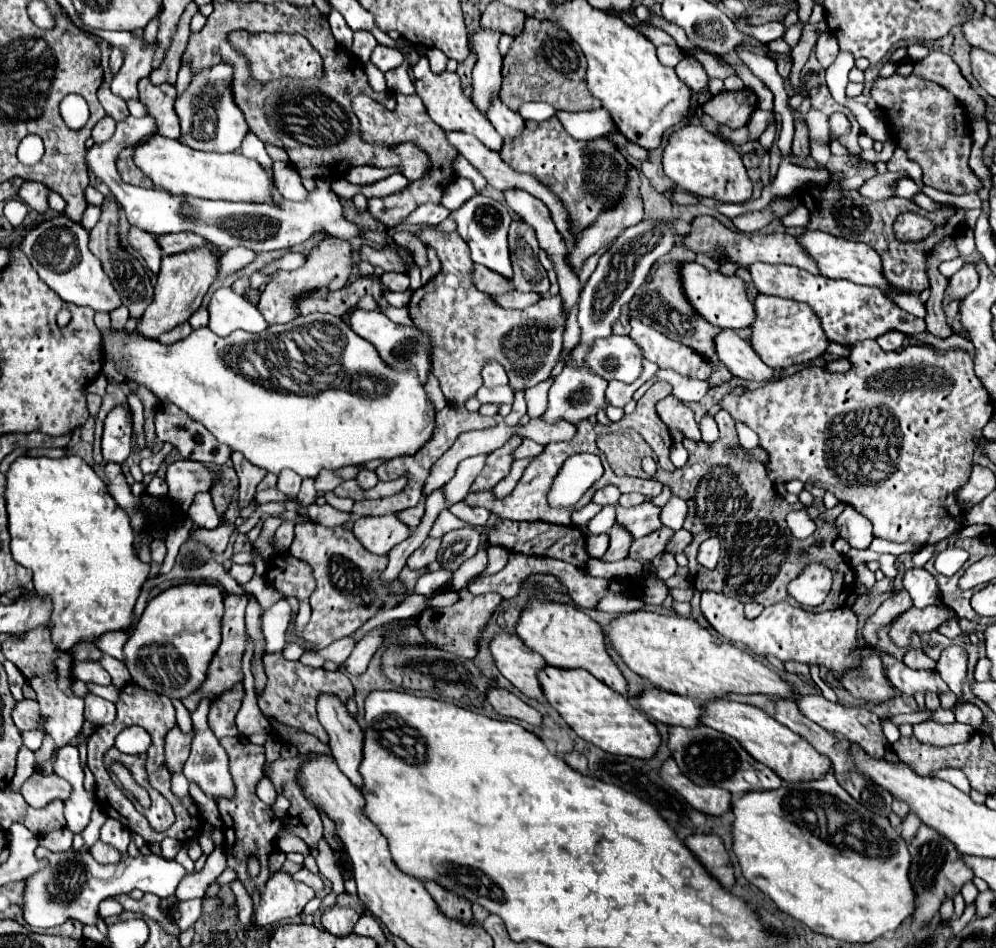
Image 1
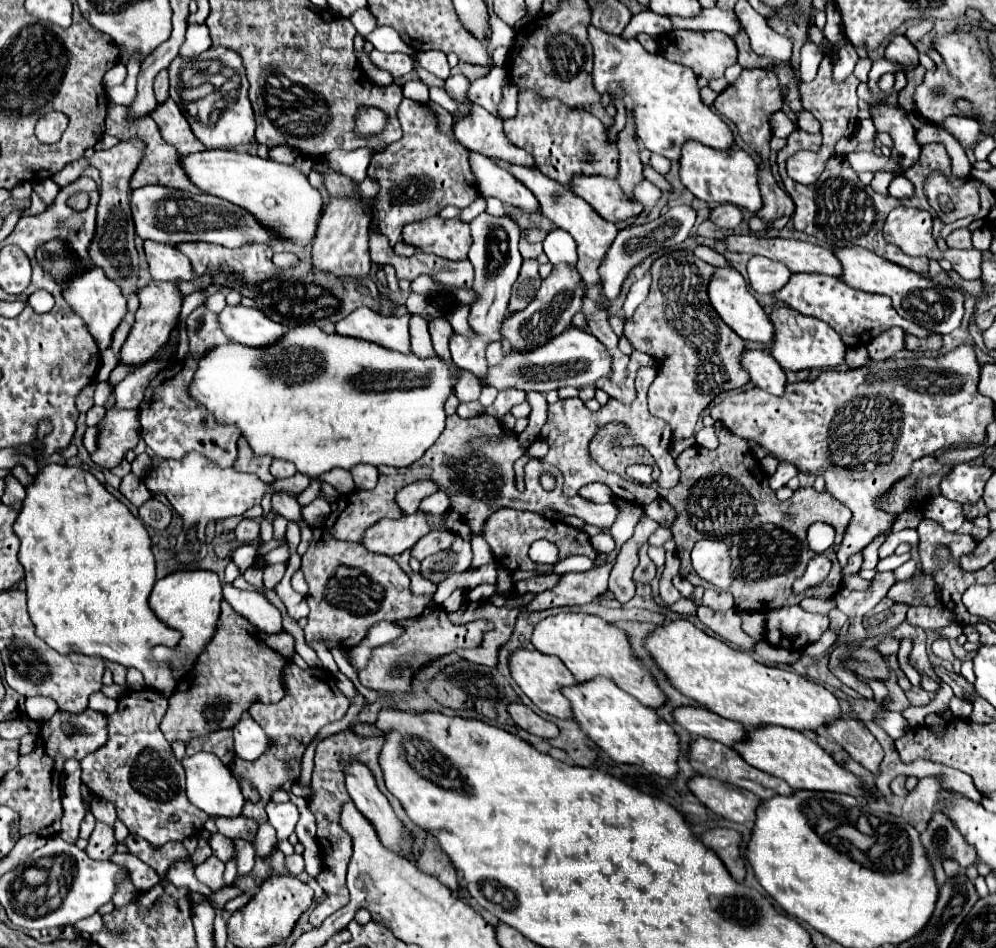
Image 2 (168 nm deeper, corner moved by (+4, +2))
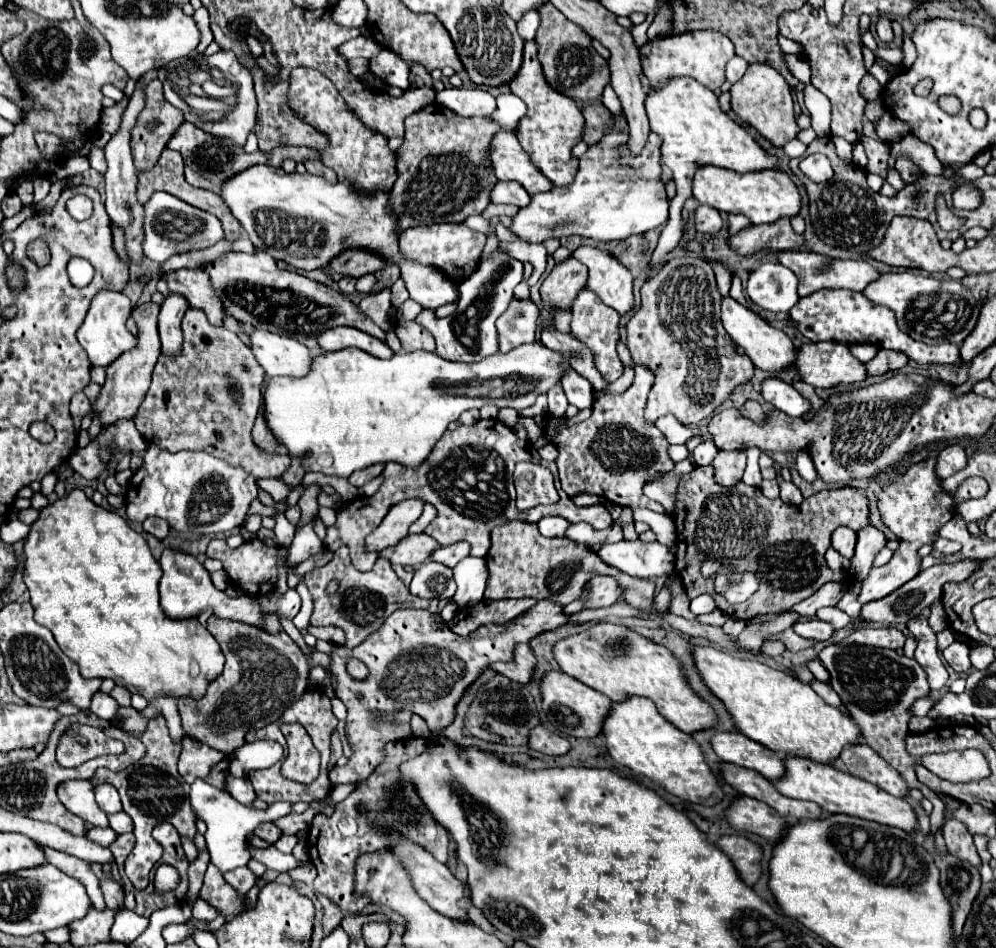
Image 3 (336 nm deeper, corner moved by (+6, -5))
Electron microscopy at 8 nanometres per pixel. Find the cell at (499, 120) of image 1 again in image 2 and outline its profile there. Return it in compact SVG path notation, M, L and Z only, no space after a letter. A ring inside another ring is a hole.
M493 67L489 75L477 79L475 83L471 83L467 97L471 101L475 101L477 105L481 105L483 109L487 109L491 115L499 117L497 105L503 99L503 83L505 83L507 71L505 67Z

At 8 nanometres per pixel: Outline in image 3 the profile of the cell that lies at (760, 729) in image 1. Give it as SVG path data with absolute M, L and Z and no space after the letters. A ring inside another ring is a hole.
M787 756L785 764L787 764L785 776L773 782L781 794L785 794L789 798L797 798L797 800L811 800L829 814L851 814L855 818L867 818L871 822L901 828L905 832L917 830L917 814L907 800L895 798L871 782L863 782L861 778L855 778L847 772L835 770L833 766L819 764L819 762L813 762L807 758Z

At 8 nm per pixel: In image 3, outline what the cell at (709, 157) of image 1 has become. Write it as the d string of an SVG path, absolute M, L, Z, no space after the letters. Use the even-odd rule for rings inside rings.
M703 166L697 170L693 180L693 196L701 204L709 204L719 212L743 214L751 220L751 224L773 224L781 218L795 218L801 210L801 194L795 182L789 174L775 170L739 174L725 168Z

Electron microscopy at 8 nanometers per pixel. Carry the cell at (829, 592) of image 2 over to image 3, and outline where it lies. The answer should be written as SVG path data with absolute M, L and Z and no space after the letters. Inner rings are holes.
M697 466L693 472L685 474L679 482L679 494L677 494L677 506L673 514L673 522L677 526L677 554L675 554L675 574L681 578L685 592L689 598L697 598L699 594L709 594L709 580L699 576L699 564L705 560L717 560L717 562L729 562L739 572L753 570L761 578L761 588L743 604L725 606L721 608L725 614L735 618L751 618L755 614L769 614L769 612L781 612L789 610L793 604L809 598L815 594L823 584L827 582L847 582L851 584L855 578L845 572L833 572L825 562L825 550L831 546L831 534L837 526L847 526L851 530L861 530L869 526L867 520L867 498L863 490L853 488L841 488L841 490L823 490L807 500L803 500L799 506L791 506L777 500L769 500L763 496L759 488L747 486L743 482L735 484L733 488L721 488L717 482L713 482L711 466Z

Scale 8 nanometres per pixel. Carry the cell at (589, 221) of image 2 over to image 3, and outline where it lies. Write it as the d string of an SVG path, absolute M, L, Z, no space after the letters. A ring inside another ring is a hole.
M581 246L575 250L573 258L589 268L587 288L591 288L607 306L615 308L619 316L625 316L635 308L633 276L611 254L591 246Z

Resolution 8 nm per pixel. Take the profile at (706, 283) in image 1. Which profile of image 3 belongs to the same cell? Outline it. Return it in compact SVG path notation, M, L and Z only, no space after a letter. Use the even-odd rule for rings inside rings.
M731 296L723 298L721 320L723 320L723 326L725 326L727 334L731 336L731 340L735 344L739 344L747 352L747 356L753 360L753 364L757 368L761 368L765 372L771 372L771 374L777 374L777 372L785 372L785 370L789 370L789 368L795 366L797 350L795 350L791 338L783 330L773 328L771 324L767 324L765 320L761 320L755 312L747 310L739 302L735 302Z

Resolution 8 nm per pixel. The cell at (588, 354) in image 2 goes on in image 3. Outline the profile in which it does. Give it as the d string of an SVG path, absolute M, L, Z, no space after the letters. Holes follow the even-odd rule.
M539 342L523 344L511 354L493 354L473 364L449 362L439 358L435 352L399 352L389 360L379 360L359 348L345 348L329 354L321 354L313 360L311 372L305 378L271 378L265 376L263 384L263 406L269 430L281 444L289 448L291 456L307 460L307 472L323 472L327 476L349 478L355 470L367 468L377 462L401 462L407 466L419 466L433 450L435 442L447 430L449 422L457 422L465 410L483 408L485 404L497 404L499 400L489 396L471 396L469 388L481 386L491 380L513 380L515 388L509 398L517 410L535 404L537 396L547 392L553 384L561 382L563 368L569 366L567 358L541 346Z

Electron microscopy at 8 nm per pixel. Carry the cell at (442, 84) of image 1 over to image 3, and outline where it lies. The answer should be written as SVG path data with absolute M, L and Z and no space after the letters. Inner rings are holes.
M499 132L493 138L489 158L493 162L499 180L519 182L531 196L553 188L547 176L527 158L527 152L519 146L519 140L511 132Z

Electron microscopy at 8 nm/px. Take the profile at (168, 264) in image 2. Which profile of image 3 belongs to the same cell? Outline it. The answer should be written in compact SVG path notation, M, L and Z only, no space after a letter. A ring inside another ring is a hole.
M183 268L183 270L177 270L163 278L167 280L171 292L183 294L189 300L189 304L193 308L203 310L215 326L223 326L227 312L223 312L221 298L213 294L215 290L211 290L211 282L209 282L205 270Z

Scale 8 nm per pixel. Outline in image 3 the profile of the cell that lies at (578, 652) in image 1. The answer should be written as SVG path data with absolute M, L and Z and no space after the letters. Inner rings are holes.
M599 622L585 632L557 642L555 658L565 674L597 692L603 692L613 702L623 702L631 696L653 700L659 712L687 734L695 734L717 724L715 710L689 686L683 664L673 656L673 652L627 626Z

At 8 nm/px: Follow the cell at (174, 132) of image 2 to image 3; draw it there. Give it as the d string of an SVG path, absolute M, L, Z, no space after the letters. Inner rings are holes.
M185 122L175 138L169 140L167 144L171 150L177 150L181 152L183 156L183 162L185 162L185 180L195 186L195 188L203 188L203 190L211 190L215 194L219 194L219 182L227 182L227 178L233 178L235 174L239 174L239 170L247 170L249 166L255 166L255 164L269 164L269 166L281 166L283 158L293 158L295 162L305 162L307 158L319 158L319 152L317 150L311 150L311 148L301 148L301 146L277 146L275 150L271 152L253 152L253 154L247 154L245 148L241 146L235 146L235 142L231 142L229 138L215 138L203 130L199 130L195 124L189 124Z

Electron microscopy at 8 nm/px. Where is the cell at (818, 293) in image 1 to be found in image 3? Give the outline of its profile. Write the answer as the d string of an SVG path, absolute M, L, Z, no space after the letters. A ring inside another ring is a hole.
M819 290L811 296L805 296L791 308L791 318L799 324L799 330L811 342L833 340L843 344L857 344L857 342L871 342L885 350L897 350L907 354L909 360L917 364L961 364L959 346L957 344L941 344L941 346L927 346L909 338L905 332L899 330L895 322L895 314L879 304L873 304L859 292L851 290Z

